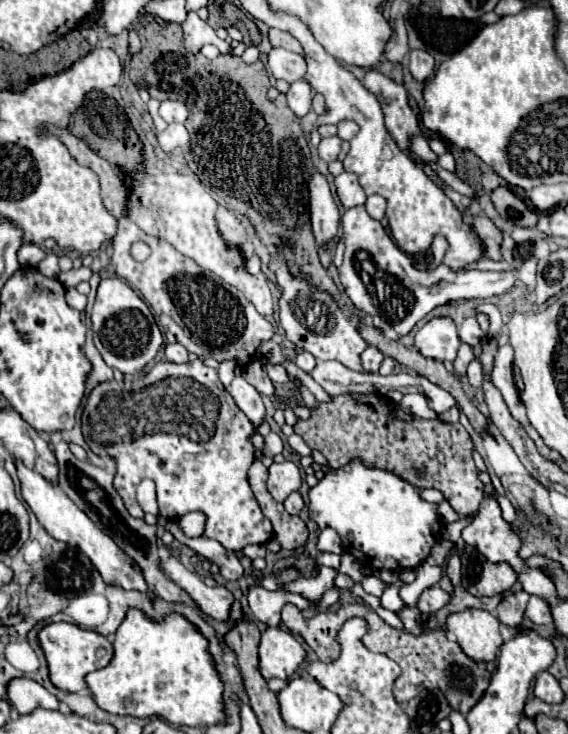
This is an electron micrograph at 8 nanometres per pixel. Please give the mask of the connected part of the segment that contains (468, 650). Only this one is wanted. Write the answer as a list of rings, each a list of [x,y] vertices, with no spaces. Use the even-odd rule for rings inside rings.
[[[466,609],[448,615],[446,629],[452,631],[456,643],[464,653],[476,661],[496,659],[502,637],[498,631],[498,619],[484,609]]]

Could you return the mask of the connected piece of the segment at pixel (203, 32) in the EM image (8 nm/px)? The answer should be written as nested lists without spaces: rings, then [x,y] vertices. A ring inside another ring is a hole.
[[[188,13],[188,19],[182,23],[184,29],[184,47],[188,53],[198,53],[206,43],[215,41],[222,54],[227,54],[232,51],[231,45],[225,40],[220,39],[214,29],[202,21],[196,13]]]

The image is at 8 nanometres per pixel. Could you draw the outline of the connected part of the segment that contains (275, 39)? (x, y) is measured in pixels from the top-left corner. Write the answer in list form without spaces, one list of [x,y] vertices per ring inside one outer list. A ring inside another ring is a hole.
[[[270,29],[270,43],[274,47],[282,47],[282,49],[288,49],[288,51],[294,51],[294,53],[300,53],[304,55],[300,43],[290,35],[290,33],[284,33],[284,31],[278,31],[278,29]]]

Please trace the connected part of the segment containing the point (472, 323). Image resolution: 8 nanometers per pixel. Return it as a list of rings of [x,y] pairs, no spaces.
[[[468,317],[462,327],[458,329],[458,335],[460,335],[460,341],[462,343],[468,343],[470,347],[478,347],[484,343],[484,339],[488,339],[488,335],[480,329],[476,317]]]

